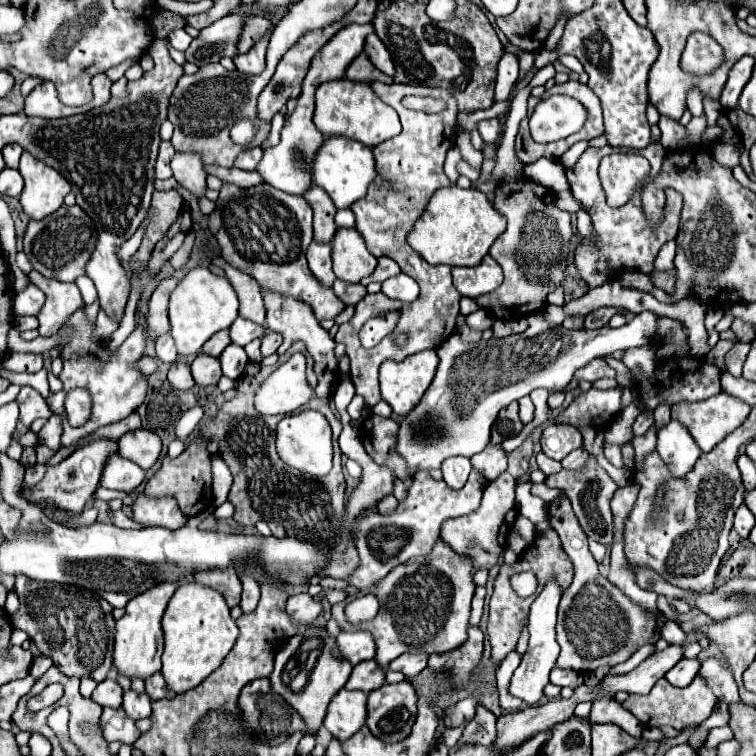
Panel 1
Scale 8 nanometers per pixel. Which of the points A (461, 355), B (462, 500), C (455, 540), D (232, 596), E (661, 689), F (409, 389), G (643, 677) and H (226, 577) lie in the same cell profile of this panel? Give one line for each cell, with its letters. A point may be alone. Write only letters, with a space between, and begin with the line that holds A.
A
B
C
D H
E
F
G

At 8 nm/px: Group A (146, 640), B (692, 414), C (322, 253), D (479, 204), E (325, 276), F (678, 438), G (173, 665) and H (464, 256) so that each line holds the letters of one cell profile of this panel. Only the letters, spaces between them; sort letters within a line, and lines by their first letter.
A
B
C E
D H
F
G

